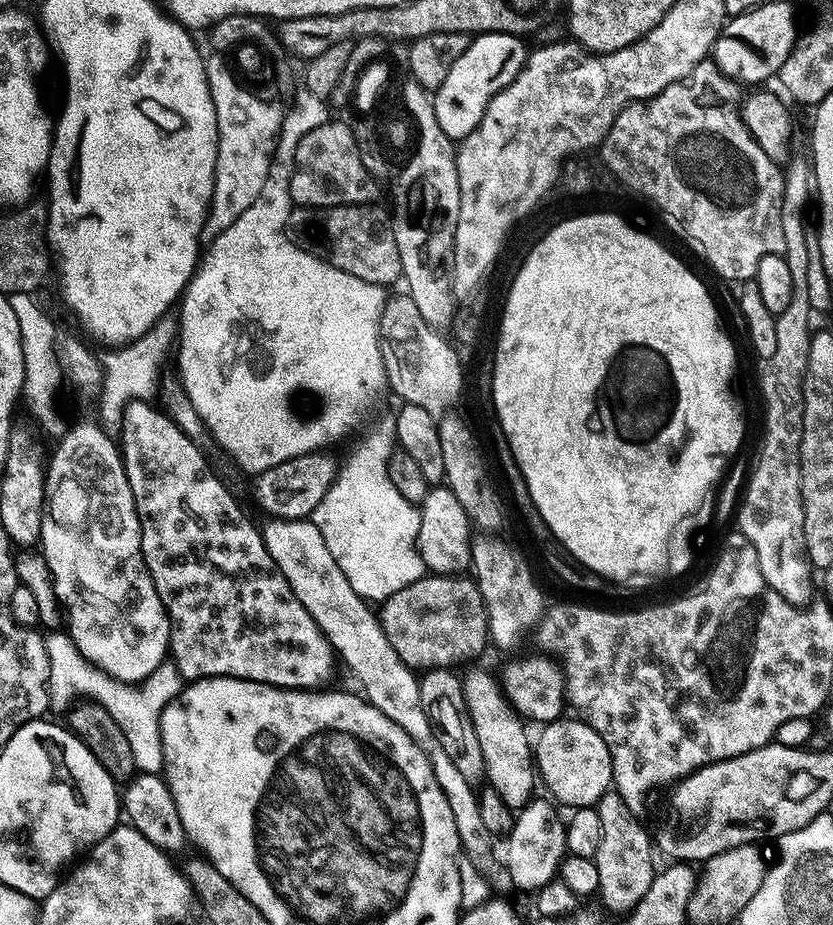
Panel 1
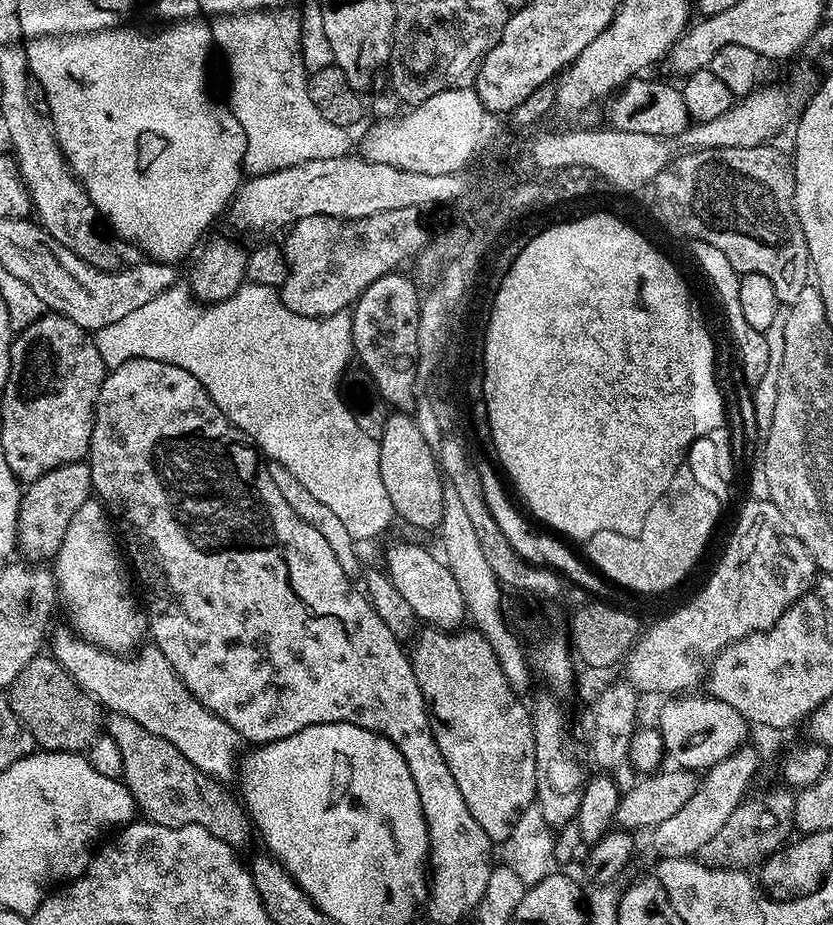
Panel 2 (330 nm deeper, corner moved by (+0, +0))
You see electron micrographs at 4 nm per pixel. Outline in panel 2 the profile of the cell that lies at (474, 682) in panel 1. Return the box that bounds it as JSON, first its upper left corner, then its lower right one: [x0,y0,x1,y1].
[384,544,466,630]

